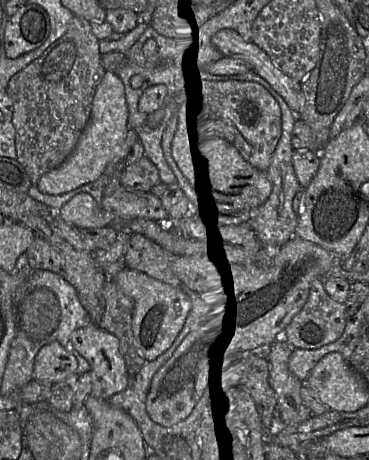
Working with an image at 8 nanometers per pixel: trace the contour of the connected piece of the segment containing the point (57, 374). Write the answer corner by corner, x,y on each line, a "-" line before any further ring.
58,341
44,345
35,357
35,380
58,383
77,372
78,361

